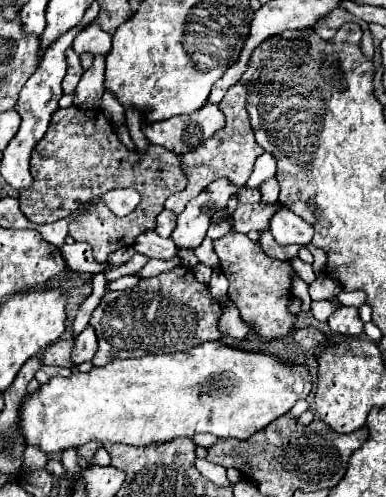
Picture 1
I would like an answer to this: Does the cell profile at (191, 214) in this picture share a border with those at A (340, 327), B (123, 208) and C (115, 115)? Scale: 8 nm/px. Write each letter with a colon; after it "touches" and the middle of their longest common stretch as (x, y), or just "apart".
A: apart
B: apart
C: apart

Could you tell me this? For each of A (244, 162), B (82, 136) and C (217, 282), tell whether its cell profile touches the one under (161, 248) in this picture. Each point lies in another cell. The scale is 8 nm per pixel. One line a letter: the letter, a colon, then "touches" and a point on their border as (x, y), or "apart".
A: apart
B: touches (140, 234)
C: apart

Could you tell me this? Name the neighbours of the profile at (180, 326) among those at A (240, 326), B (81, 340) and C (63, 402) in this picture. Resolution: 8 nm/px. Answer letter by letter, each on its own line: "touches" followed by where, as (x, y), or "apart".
A: touches (218, 322)
B: touches (96, 340)
C: touches (158, 353)

